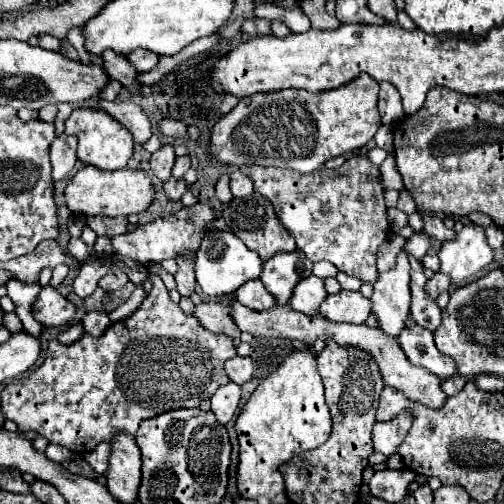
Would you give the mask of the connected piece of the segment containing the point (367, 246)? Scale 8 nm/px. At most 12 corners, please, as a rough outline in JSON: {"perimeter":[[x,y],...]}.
{"perimeter":[[244,165],[310,261],[374,285],[378,167]]}

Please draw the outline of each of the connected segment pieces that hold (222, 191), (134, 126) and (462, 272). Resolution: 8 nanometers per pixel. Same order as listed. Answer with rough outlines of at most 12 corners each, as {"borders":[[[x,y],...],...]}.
{"borders":[[[222,175],[216,183],[216,197],[222,203],[232,201],[228,187],[228,175]],[[100,101],[134,135],[138,145],[152,137],[152,125],[142,107],[132,101]],[[468,225],[442,243],[440,273],[452,285],[492,263],[484,229]]]}

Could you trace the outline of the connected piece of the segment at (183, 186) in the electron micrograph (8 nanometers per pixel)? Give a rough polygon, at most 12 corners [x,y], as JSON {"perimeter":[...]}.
{"perimeter":[[170,179],[164,189],[172,201],[188,191],[188,183]]}

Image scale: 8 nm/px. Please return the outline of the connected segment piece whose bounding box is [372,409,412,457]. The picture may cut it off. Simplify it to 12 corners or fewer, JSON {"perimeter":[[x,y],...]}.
{"perimeter":[[408,409],[400,417],[376,423],[374,451],[392,455],[412,427]]}

